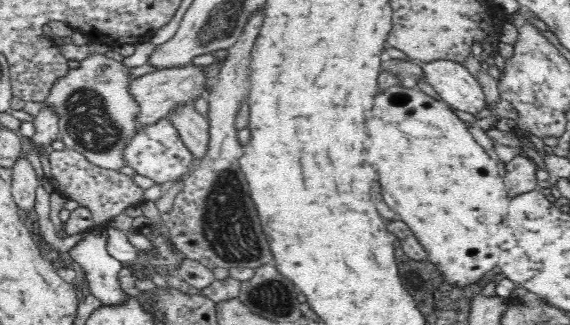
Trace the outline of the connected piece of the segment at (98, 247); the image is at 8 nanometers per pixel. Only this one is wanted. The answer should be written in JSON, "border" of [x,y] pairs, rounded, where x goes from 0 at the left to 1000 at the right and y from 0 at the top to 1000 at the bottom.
{"border":[[[186,692],[156,702],[119,782],[153,865],[156,902],[186,938],[204,938],[221,926],[221,905],[207,871],[207,837],[219,815],[189,782],[184,757],[188,705]]]}

